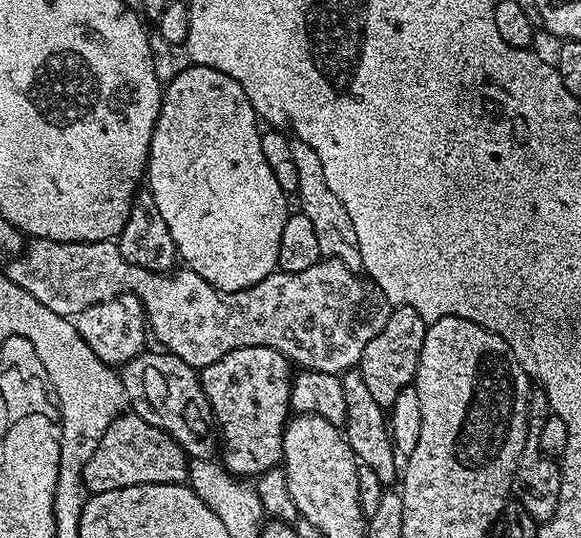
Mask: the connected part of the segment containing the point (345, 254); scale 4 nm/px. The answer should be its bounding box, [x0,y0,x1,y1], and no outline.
[291,139,362,270]

